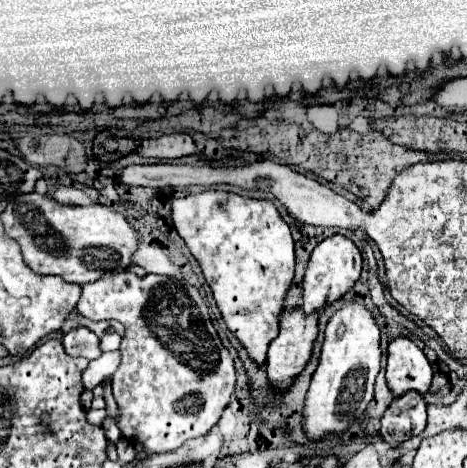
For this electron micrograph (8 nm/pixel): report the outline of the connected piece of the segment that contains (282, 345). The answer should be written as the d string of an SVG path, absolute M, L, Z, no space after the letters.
M302 307L284 309L280 315L280 333L268 347L268 359L266 359L266 371L270 385L274 389L286 389L296 375L302 373L304 365L310 359L312 343L318 335L318 313L304 313Z

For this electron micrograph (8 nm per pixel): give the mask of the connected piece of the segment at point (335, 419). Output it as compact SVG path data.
M362 299L346 301L340 311L336 311L324 331L324 343L320 353L320 363L314 371L310 391L306 395L306 407L304 407L304 429L310 439L320 439L328 433L342 433L348 429L348 425L354 419L364 417L364 411L372 399L372 387L374 379L380 371L380 327L374 319L374 315L366 309Z

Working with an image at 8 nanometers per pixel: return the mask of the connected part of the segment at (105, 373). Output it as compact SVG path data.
M112 351L112 353L102 353L100 357L92 359L86 367L86 371L82 373L82 381L86 389L94 389L98 383L102 383L104 379L108 379L120 365L120 353Z

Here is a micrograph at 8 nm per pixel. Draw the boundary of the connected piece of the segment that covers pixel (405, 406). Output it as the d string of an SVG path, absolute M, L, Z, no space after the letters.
M408 391L394 399L380 423L380 437L392 447L398 447L408 437L418 435L426 427L426 403L422 395Z

